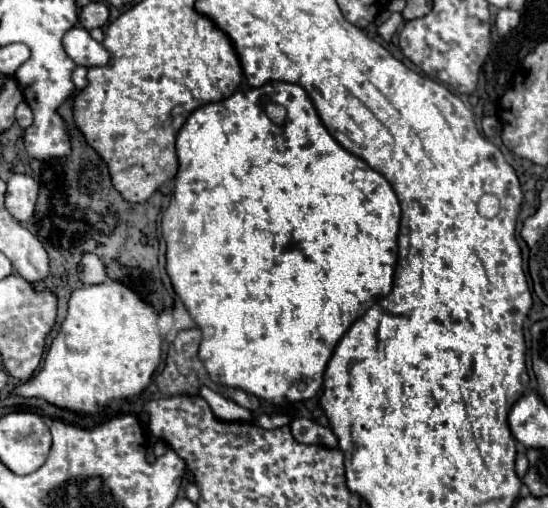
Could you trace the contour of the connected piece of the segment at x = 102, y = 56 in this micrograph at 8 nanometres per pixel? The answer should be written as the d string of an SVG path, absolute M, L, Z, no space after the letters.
M73 27L63 37L63 47L67 55L83 67L95 67L95 65L107 65L109 53L101 43L97 43L89 31L83 27Z

